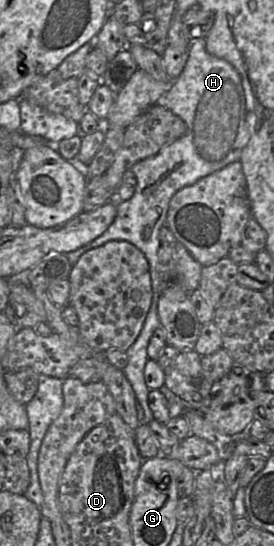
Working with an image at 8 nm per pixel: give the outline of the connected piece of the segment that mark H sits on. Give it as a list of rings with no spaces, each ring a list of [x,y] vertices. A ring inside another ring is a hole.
[[[205,39],[191,40],[188,59],[181,74],[170,83],[169,89],[159,101],[164,107],[180,117],[186,124],[186,133],[163,147],[156,155],[134,164],[130,169],[135,173],[137,185],[130,200],[116,201],[117,214],[113,223],[98,238],[89,244],[67,253],[74,266],[87,251],[103,246],[107,242],[128,241],[145,255],[149,263],[152,286],[152,300],[143,327],[131,347],[126,351],[127,366],[122,370],[130,383],[137,402],[142,406],[145,419],[154,420],[149,407],[144,368],[148,361],[147,347],[154,331],[161,326],[158,316],[160,282],[158,274],[159,232],[165,224],[169,202],[180,189],[195,184],[200,179],[239,161],[249,134],[246,124],[246,95],[238,71],[227,61],[209,54]]]

